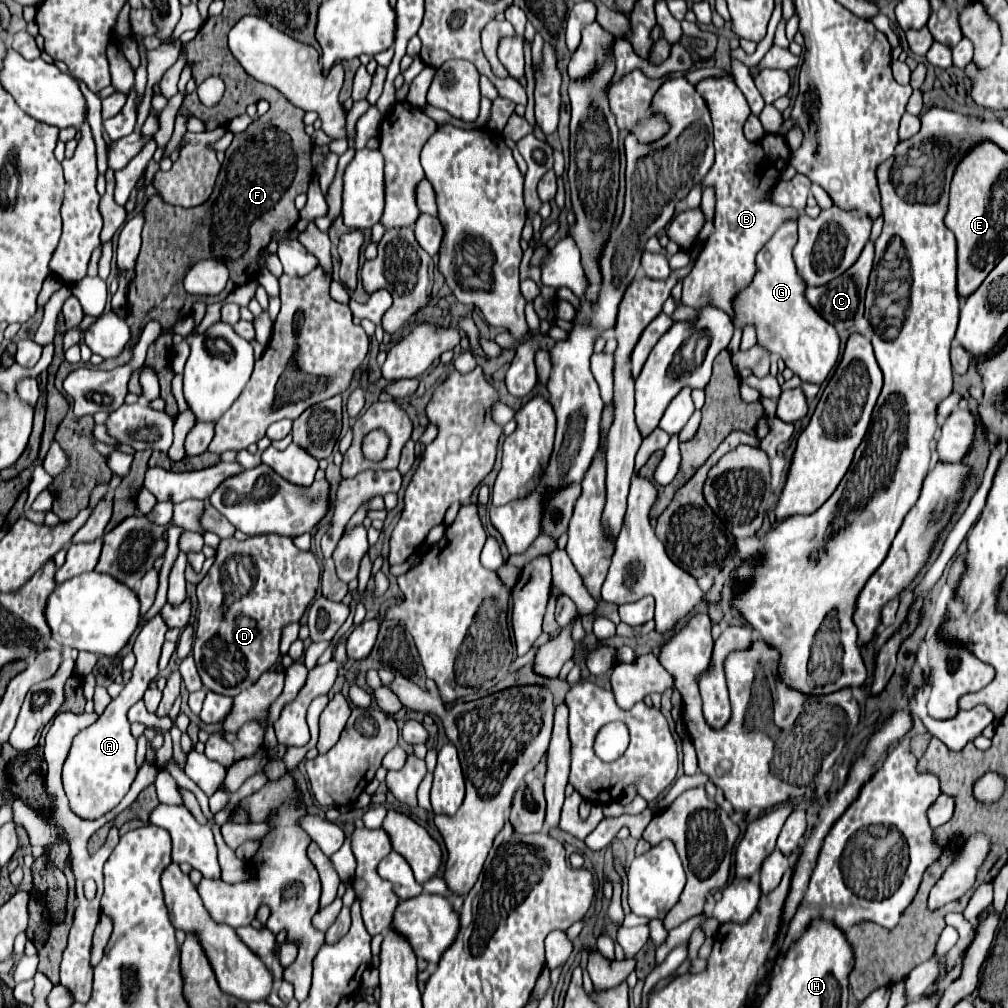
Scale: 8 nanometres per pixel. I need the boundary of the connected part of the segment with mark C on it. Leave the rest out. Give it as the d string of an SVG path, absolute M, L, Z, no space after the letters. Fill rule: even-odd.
M868 241L866 247L862 249L858 261L848 271L844 271L844 275L832 279L828 285L806 289L806 299L812 303L812 307L816 311L820 311L820 315L824 315L824 319L828 323L836 325L838 331L852 329L854 323L858 321L858 317L864 315L864 295L866 295L868 277L870 277L870 271L872 271L872 259L874 259L874 243Z

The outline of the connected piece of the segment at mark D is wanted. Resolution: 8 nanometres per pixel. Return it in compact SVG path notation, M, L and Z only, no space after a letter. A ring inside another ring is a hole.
M258 535L246 541L236 541L234 537L222 539L216 551L216 561L204 579L198 583L198 625L194 641L194 659L198 673L206 689L234 697L258 681L262 673L278 661L280 631L288 623L300 621L306 607L314 599L320 587L320 565L310 551L300 551L290 537L280 535Z

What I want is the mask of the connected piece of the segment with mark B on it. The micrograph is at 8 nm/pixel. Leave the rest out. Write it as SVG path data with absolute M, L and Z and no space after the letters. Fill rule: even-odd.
M726 71L722 77L708 77L696 83L696 91L708 105L714 123L714 147L716 161L702 181L702 189L712 187L716 193L716 215L714 231L706 239L692 271L684 277L682 303L704 309L708 305L722 309L732 315L734 295L746 287L754 277L754 257L766 245L766 241L784 225L788 219L798 219L800 211L790 207L780 207L772 203L770 195L780 181L782 171L790 163L790 147L782 135L764 135L760 141L748 141L744 137L744 123L750 115L748 101L738 89L734 75ZM770 149L782 149L782 153L772 159ZM740 245L740 247L728 247ZM732 249L732 251L728 251Z

